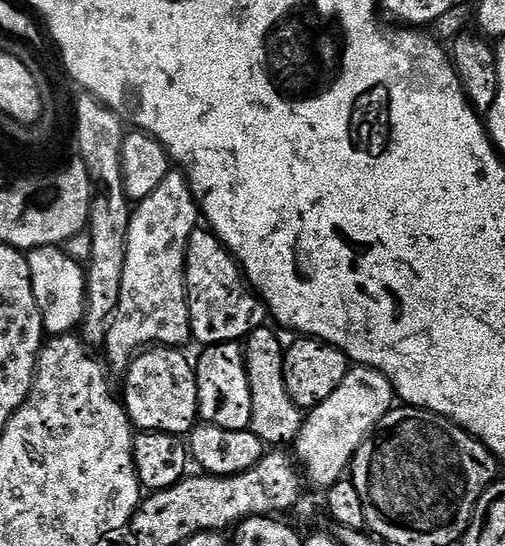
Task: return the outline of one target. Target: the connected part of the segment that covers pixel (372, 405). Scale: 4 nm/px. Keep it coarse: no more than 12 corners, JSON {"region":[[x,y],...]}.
{"region":[[349,368],[294,442],[326,491],[394,407],[376,369]]}

